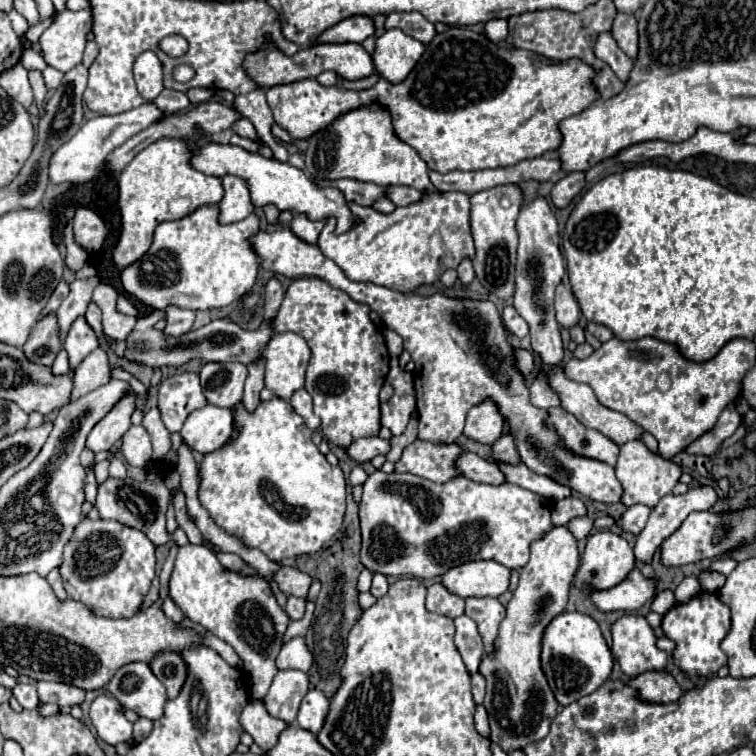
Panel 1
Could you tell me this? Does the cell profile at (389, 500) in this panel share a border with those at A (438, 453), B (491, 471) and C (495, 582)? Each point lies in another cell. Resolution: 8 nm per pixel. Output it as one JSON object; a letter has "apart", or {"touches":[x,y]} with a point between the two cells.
{"A":{"touches":[425,478]},"B":{"touches":[480,482]},"C":{"touches":[477,560]}}

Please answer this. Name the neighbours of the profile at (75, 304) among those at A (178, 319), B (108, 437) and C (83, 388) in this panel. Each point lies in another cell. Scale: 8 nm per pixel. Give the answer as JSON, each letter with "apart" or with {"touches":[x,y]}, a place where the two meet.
{"A":"apart","B":"apart","C":"apart"}

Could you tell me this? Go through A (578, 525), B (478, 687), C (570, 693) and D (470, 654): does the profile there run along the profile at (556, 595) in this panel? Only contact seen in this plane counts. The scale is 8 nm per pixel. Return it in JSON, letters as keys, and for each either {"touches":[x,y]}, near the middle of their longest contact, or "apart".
{"A":{"touches":[571,534]},"B":{"touches":[485,686]},"C":{"touches":[541,664]},"D":{"touches":[479,663]}}

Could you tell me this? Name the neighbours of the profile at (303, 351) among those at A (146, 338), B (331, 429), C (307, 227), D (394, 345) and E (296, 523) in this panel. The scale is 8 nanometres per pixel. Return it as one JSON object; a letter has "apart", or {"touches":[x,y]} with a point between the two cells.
{"A":{"touches":[267,343]},"B":{"touches":[305,343]},"C":"apart","D":"apart","E":{"touches":[281,397]}}

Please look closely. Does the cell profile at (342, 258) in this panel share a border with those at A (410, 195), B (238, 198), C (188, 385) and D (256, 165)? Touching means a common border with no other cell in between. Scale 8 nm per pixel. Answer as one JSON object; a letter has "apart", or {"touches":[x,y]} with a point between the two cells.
{"A":{"touches":[411,203]},"B":"apart","C":"apart","D":{"touches":[348,229]}}

